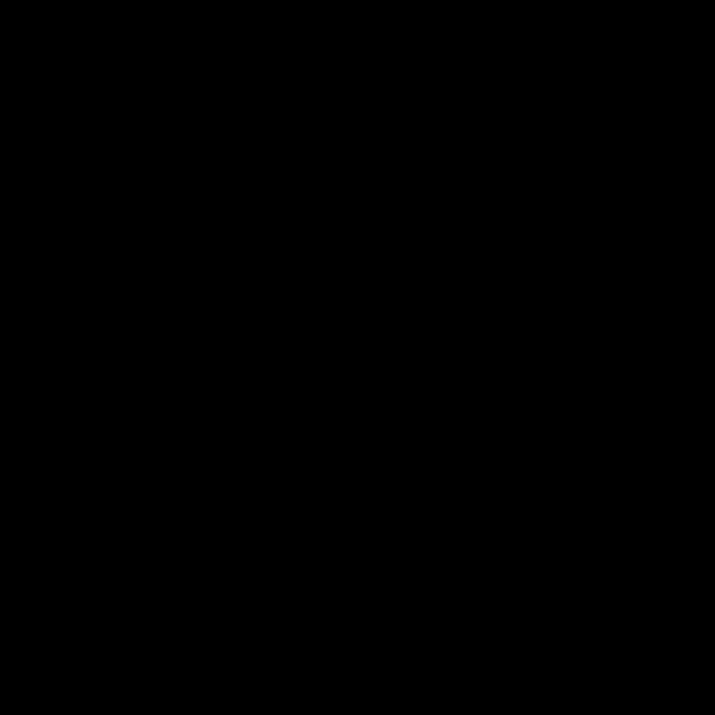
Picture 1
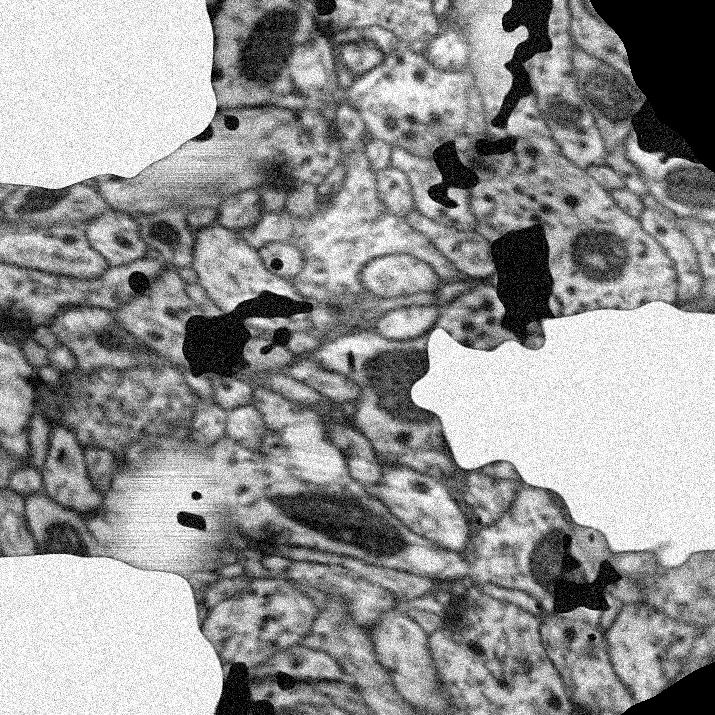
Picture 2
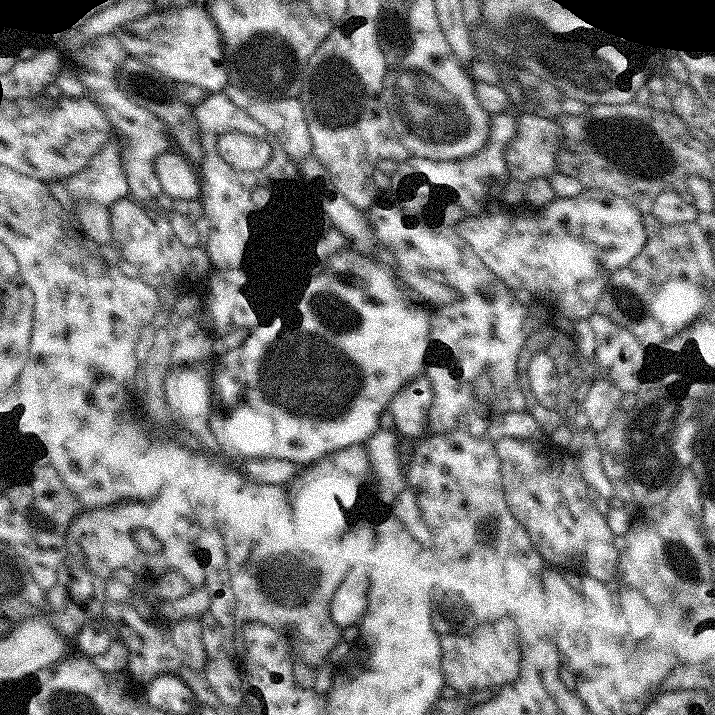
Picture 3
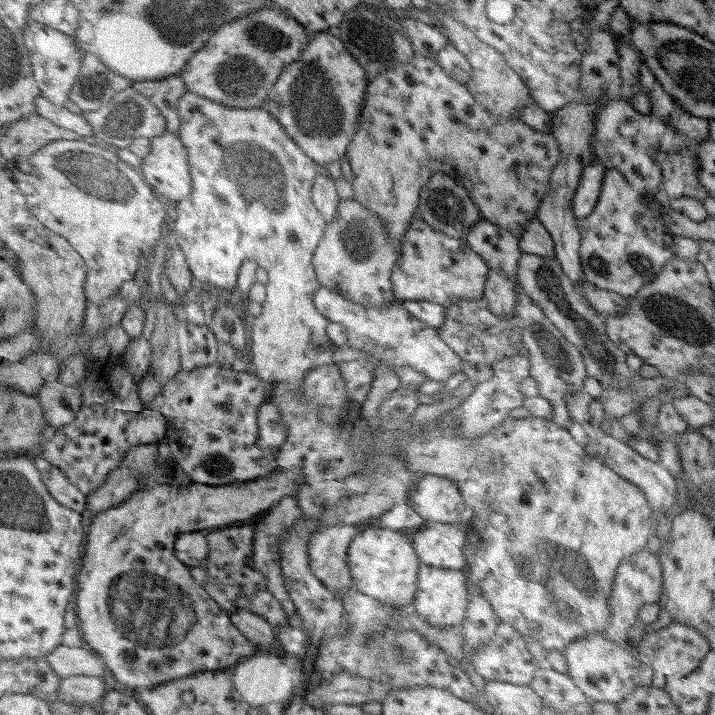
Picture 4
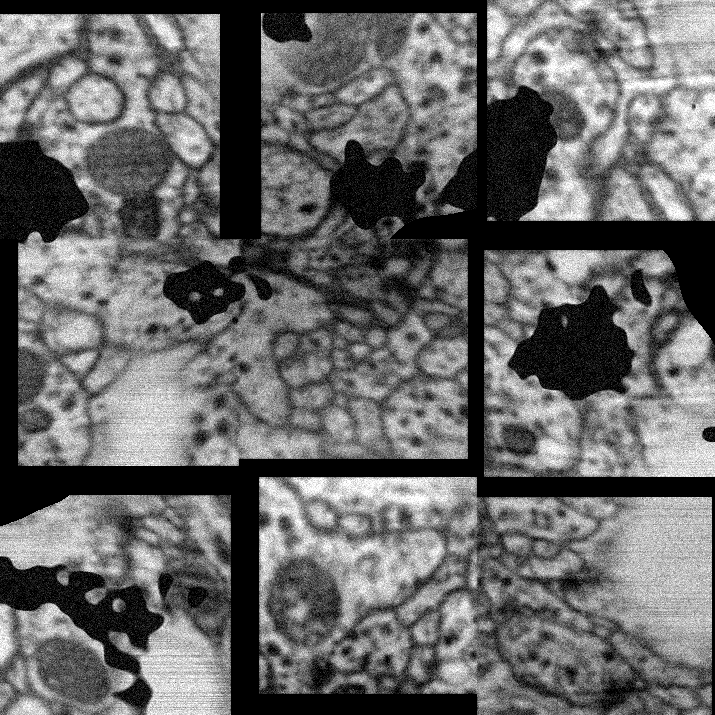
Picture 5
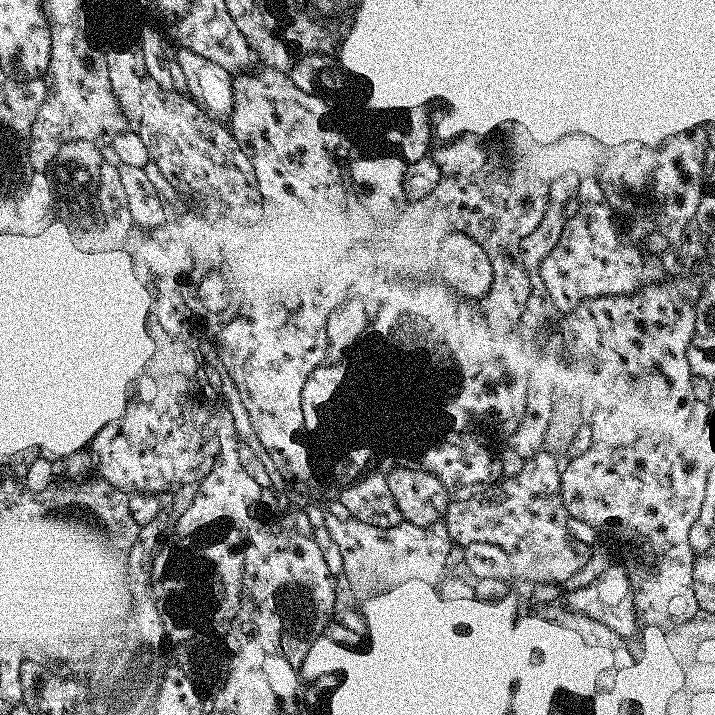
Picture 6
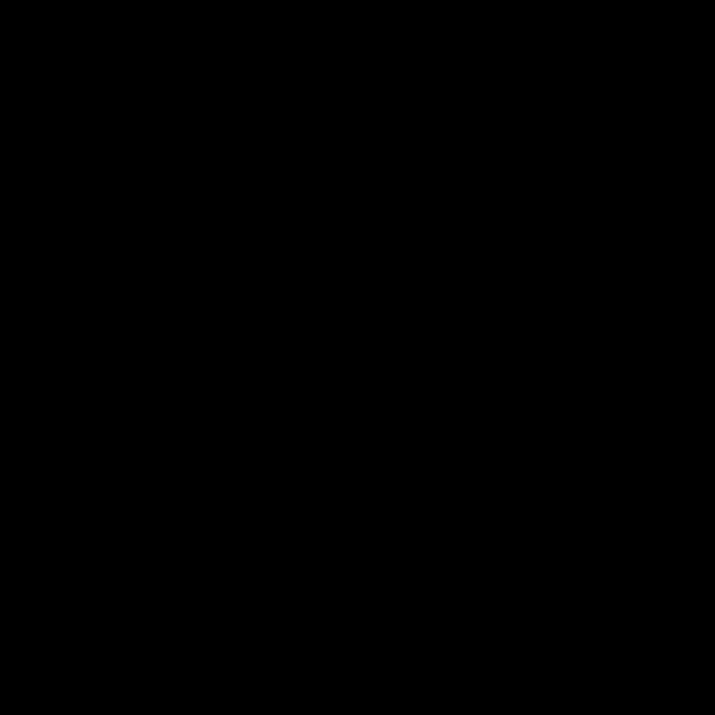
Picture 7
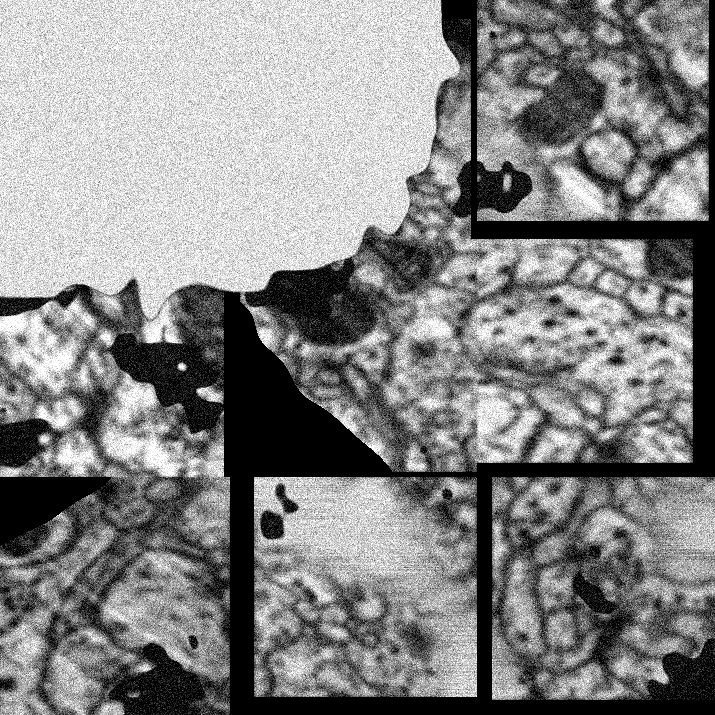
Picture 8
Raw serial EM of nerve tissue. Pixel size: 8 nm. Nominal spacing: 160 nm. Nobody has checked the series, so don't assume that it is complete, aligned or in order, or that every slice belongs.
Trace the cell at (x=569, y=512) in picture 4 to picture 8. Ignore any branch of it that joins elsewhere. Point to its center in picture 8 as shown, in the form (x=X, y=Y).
(x=0, y=616)

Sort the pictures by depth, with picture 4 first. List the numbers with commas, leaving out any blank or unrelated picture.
4, 5, 8, 3, 6, 2

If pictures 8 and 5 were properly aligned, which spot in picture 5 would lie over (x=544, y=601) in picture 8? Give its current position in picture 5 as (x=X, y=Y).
(x=460, y=283)

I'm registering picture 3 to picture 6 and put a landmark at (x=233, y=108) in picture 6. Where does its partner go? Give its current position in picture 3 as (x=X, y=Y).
(x=524, y=564)

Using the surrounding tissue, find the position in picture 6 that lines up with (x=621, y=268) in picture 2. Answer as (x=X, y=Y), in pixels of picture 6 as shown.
(x=675, y=457)

